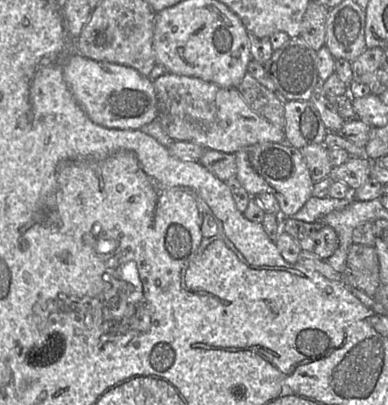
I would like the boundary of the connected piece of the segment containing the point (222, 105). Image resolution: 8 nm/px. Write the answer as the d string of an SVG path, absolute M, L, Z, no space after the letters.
M170 72L152 82L158 102L156 120L173 140L229 154L258 143L285 143L283 128L251 110L236 88L221 88L200 78Z

